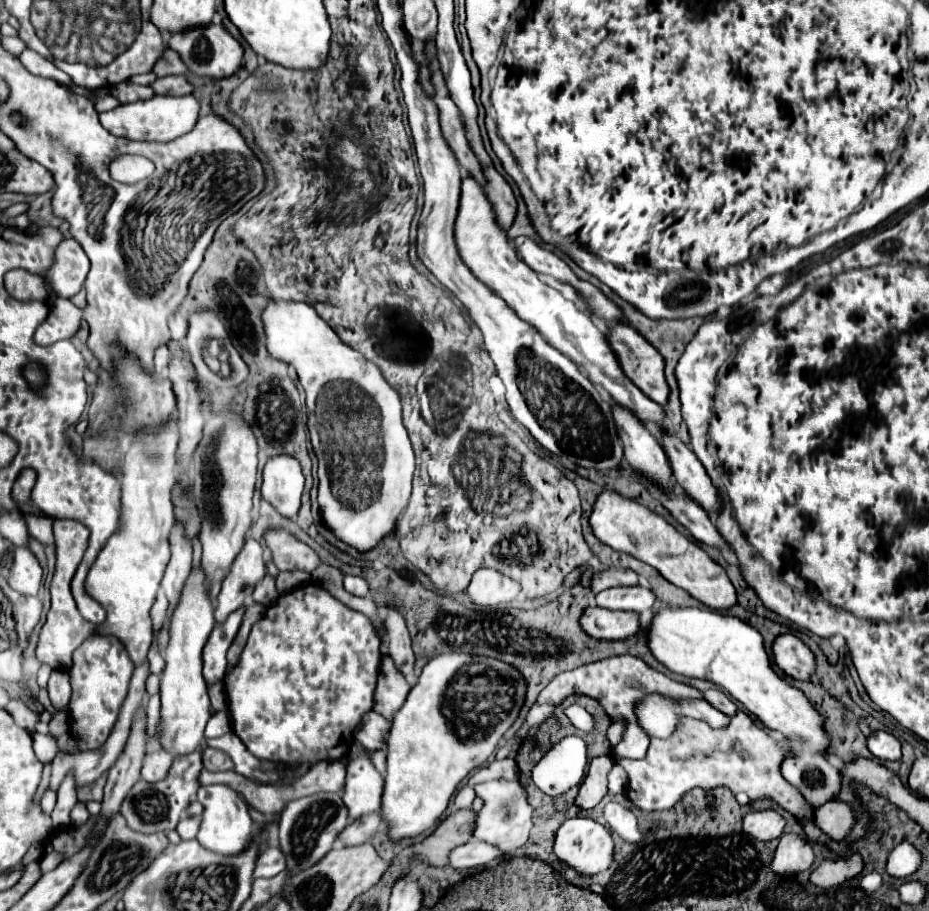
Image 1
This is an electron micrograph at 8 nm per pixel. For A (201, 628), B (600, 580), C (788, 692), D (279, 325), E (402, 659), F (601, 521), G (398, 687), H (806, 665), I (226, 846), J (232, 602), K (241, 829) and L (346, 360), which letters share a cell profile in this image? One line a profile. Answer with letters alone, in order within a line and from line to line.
A
B
C
D L
E
F
G
H
I K
J

